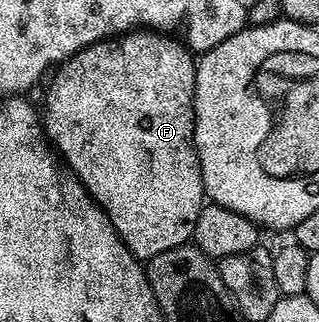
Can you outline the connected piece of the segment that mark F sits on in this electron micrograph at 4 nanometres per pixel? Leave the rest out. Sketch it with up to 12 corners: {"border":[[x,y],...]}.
{"border":[[131,31],[57,66],[44,128],[149,259],[194,236],[195,58]]}

